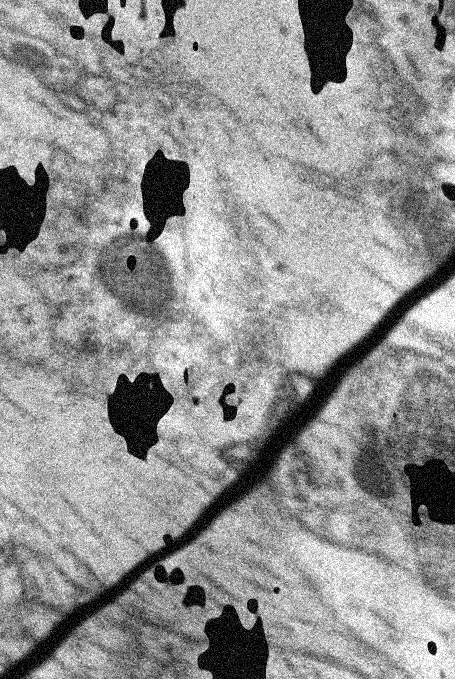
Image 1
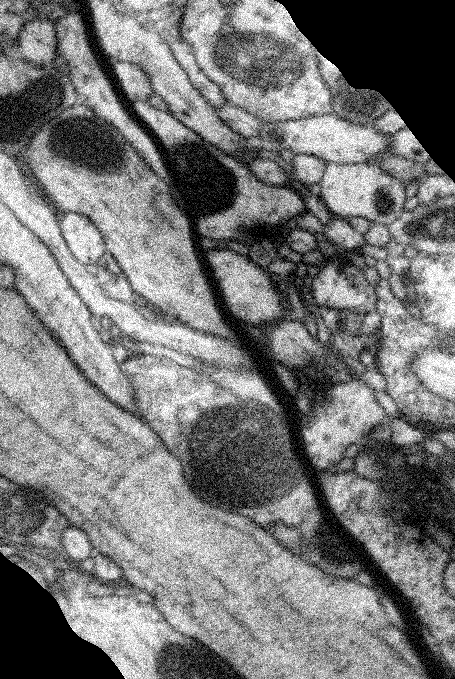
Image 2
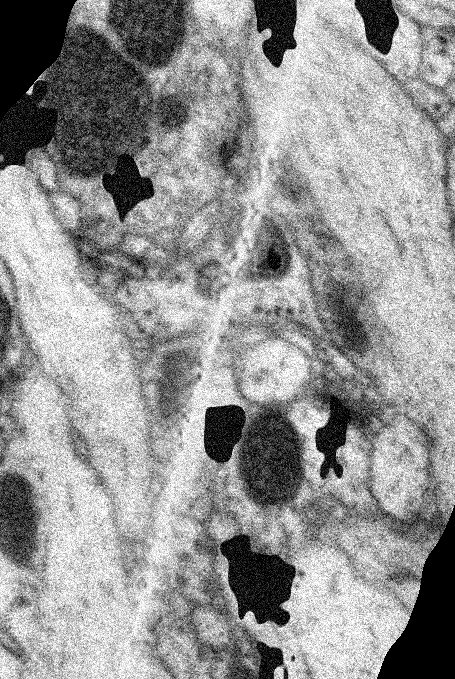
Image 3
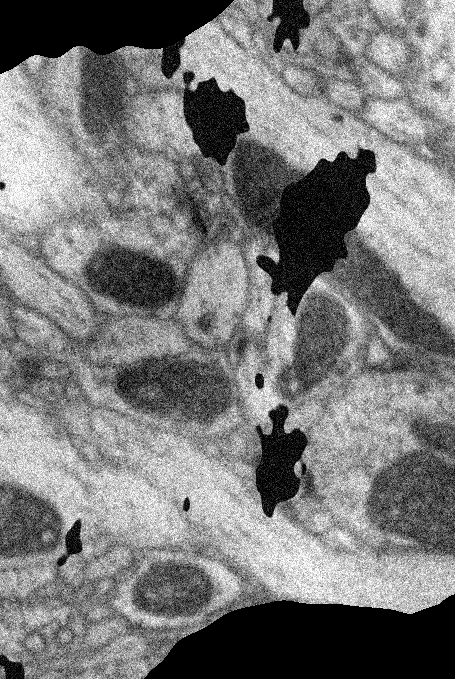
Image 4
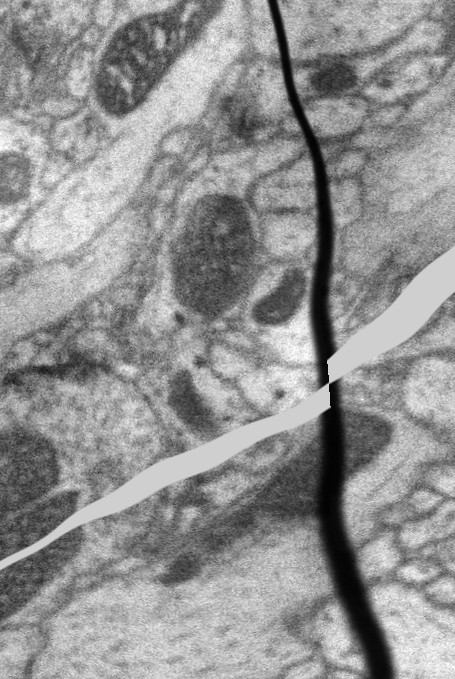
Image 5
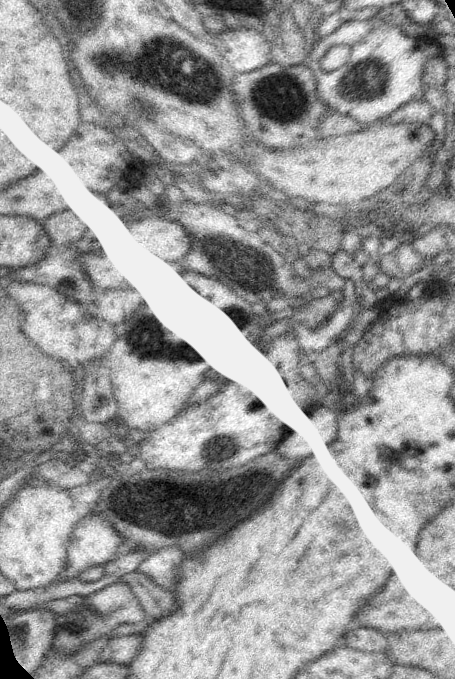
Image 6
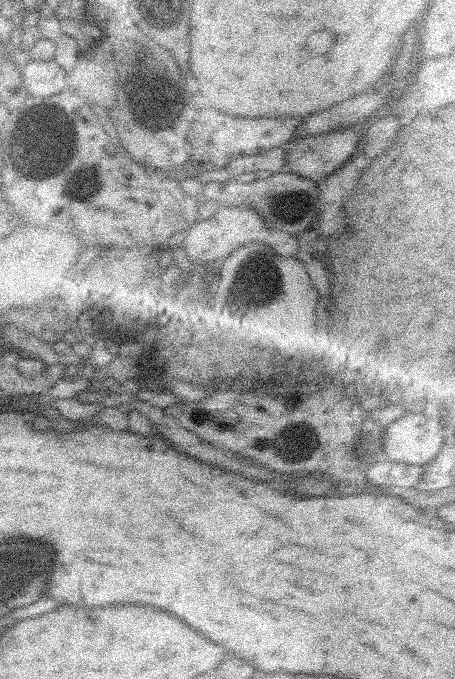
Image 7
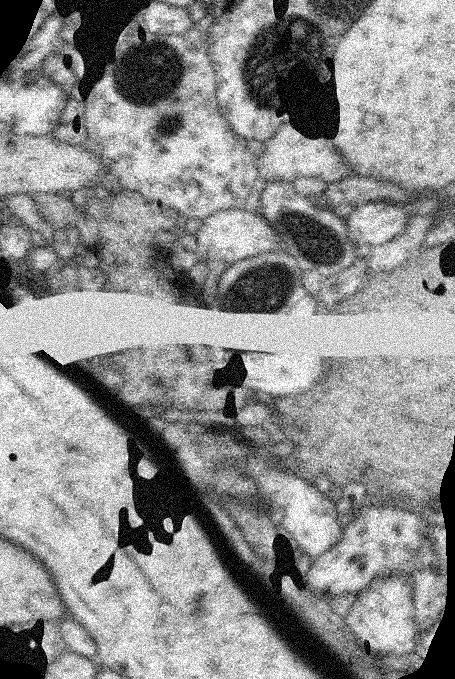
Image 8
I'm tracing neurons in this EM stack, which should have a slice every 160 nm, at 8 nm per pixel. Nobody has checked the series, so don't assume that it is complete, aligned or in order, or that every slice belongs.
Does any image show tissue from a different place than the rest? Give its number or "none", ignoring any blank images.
2

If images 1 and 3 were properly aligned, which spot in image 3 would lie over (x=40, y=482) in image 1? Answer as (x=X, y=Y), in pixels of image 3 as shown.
(x=452, y=325)

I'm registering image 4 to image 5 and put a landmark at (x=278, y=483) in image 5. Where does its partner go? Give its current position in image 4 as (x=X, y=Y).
(x=346, y=280)

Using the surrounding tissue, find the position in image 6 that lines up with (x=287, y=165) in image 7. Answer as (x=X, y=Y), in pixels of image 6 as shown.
(x=61, y=242)

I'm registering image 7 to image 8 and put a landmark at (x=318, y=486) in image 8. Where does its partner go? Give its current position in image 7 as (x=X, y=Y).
(x=385, y=407)

